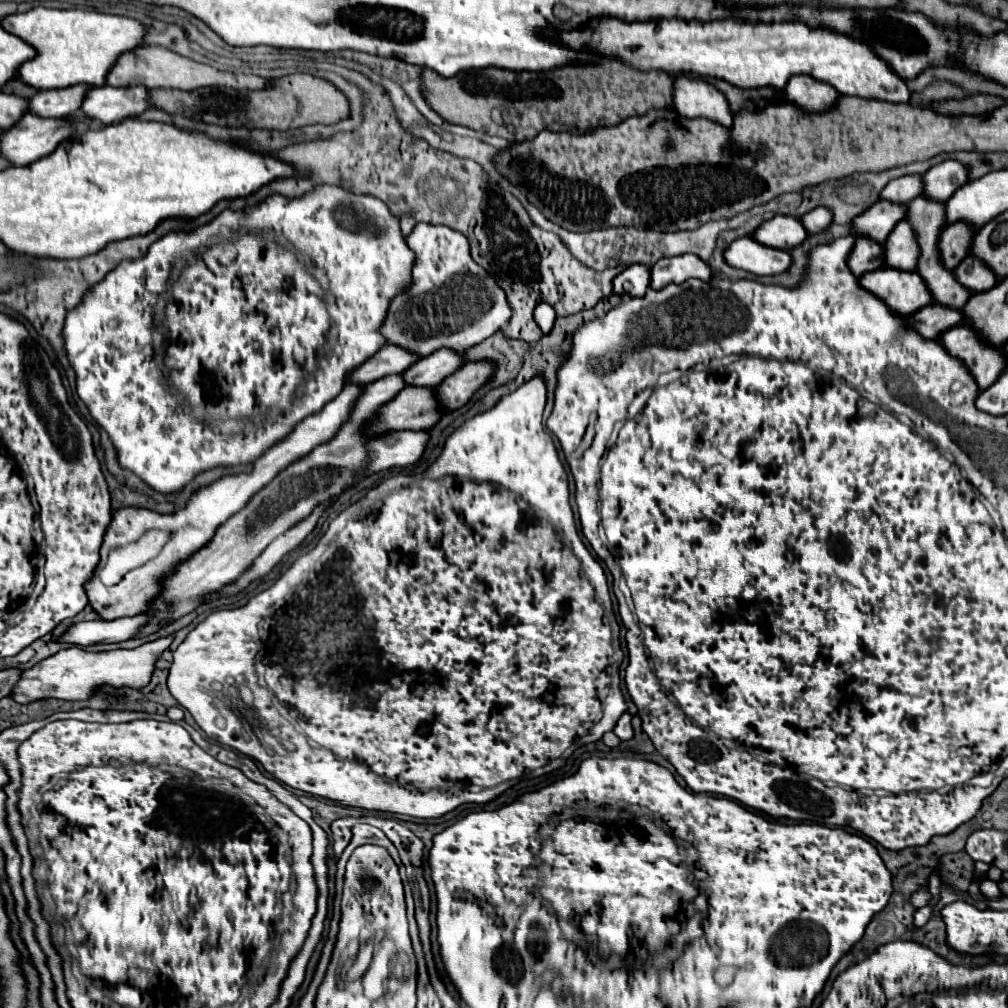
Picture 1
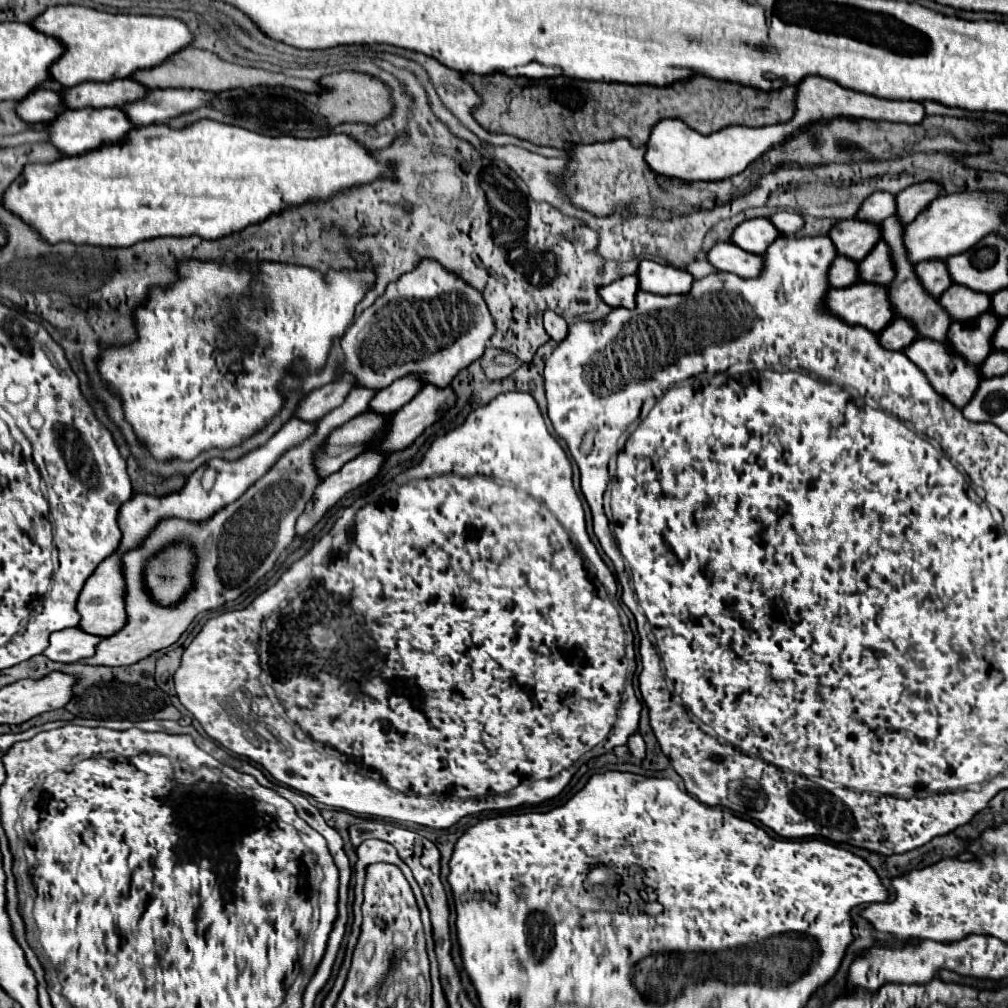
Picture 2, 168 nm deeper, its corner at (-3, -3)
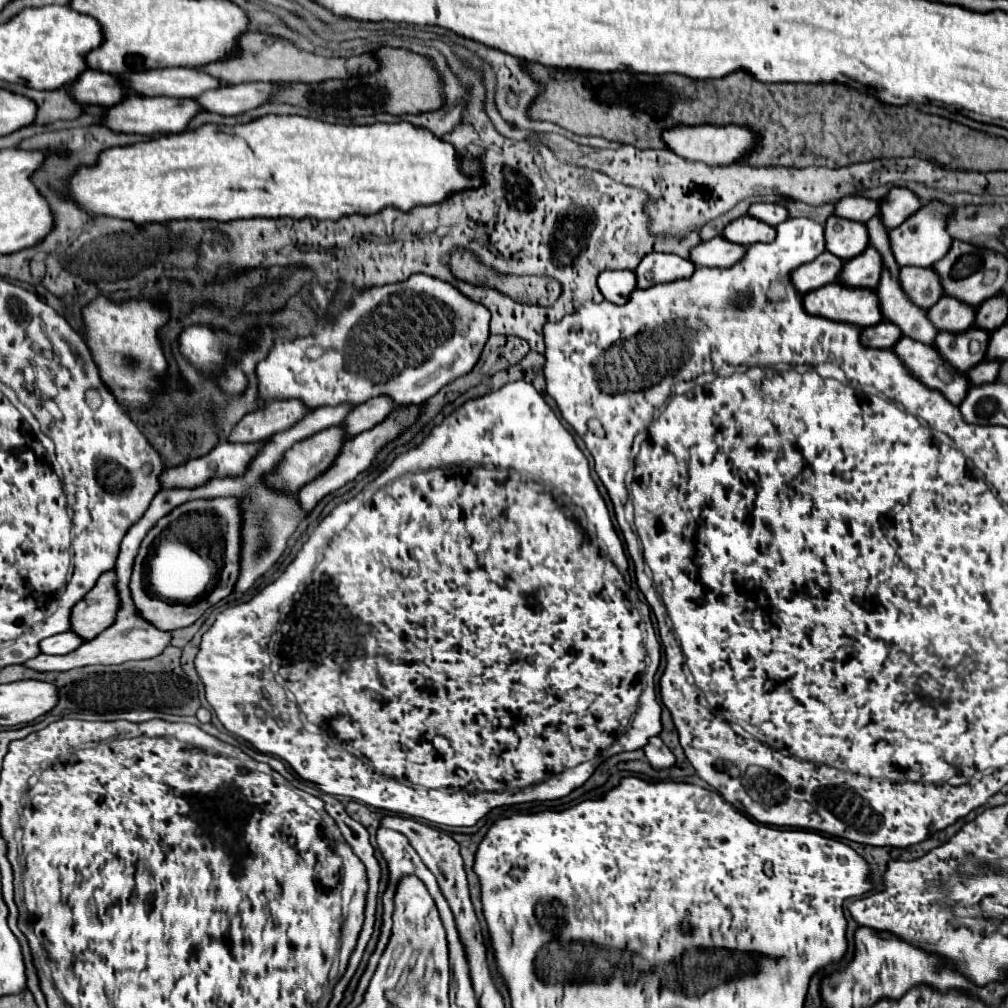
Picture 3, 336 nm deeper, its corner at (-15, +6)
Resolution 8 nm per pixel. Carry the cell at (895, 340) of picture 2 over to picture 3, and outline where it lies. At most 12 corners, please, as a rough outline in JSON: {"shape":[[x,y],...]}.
{"shape":[[887,320],[863,328],[863,344],[893,348],[901,330]]}

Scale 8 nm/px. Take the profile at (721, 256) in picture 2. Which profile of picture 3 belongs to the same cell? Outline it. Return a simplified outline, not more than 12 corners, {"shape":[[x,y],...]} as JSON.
{"shape":[[725,236],[701,242],[691,260],[697,266],[727,268],[747,246]]}

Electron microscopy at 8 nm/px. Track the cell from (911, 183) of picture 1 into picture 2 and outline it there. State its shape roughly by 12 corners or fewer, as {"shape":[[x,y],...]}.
{"shape":[[877,191],[855,219],[881,223],[895,213],[895,195]]}

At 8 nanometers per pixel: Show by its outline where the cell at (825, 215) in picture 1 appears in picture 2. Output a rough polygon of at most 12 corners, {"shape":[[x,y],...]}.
{"shape":[[775,213],[769,221],[783,235],[793,235],[803,227],[799,213]]}

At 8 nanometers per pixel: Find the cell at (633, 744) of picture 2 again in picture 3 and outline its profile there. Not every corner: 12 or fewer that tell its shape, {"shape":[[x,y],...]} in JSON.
{"shape":[[659,736],[649,738],[645,756],[653,768],[669,768],[675,756]]}

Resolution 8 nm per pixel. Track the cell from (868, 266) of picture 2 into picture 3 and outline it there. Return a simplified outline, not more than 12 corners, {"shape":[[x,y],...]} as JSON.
{"shape":[[869,246],[845,262],[839,280],[853,288],[877,288],[883,270]]}

